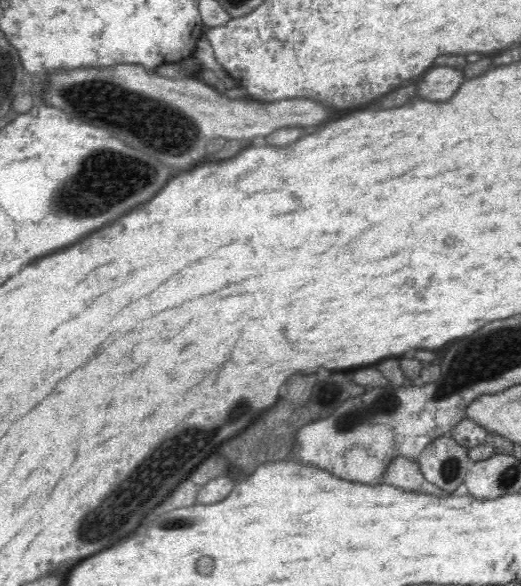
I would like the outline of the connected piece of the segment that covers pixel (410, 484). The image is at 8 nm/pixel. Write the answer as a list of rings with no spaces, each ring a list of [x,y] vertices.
[[[399,456],[393,459],[391,466],[385,470],[383,482],[396,486],[401,490],[413,490],[417,494],[433,494],[433,496],[449,496],[436,484],[429,482],[421,472],[417,461]]]

